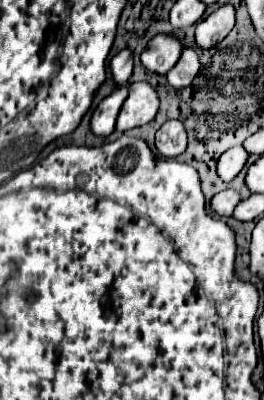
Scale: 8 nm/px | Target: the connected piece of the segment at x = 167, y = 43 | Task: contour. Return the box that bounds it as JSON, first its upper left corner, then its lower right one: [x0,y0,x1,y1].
[141,35,181,75]

